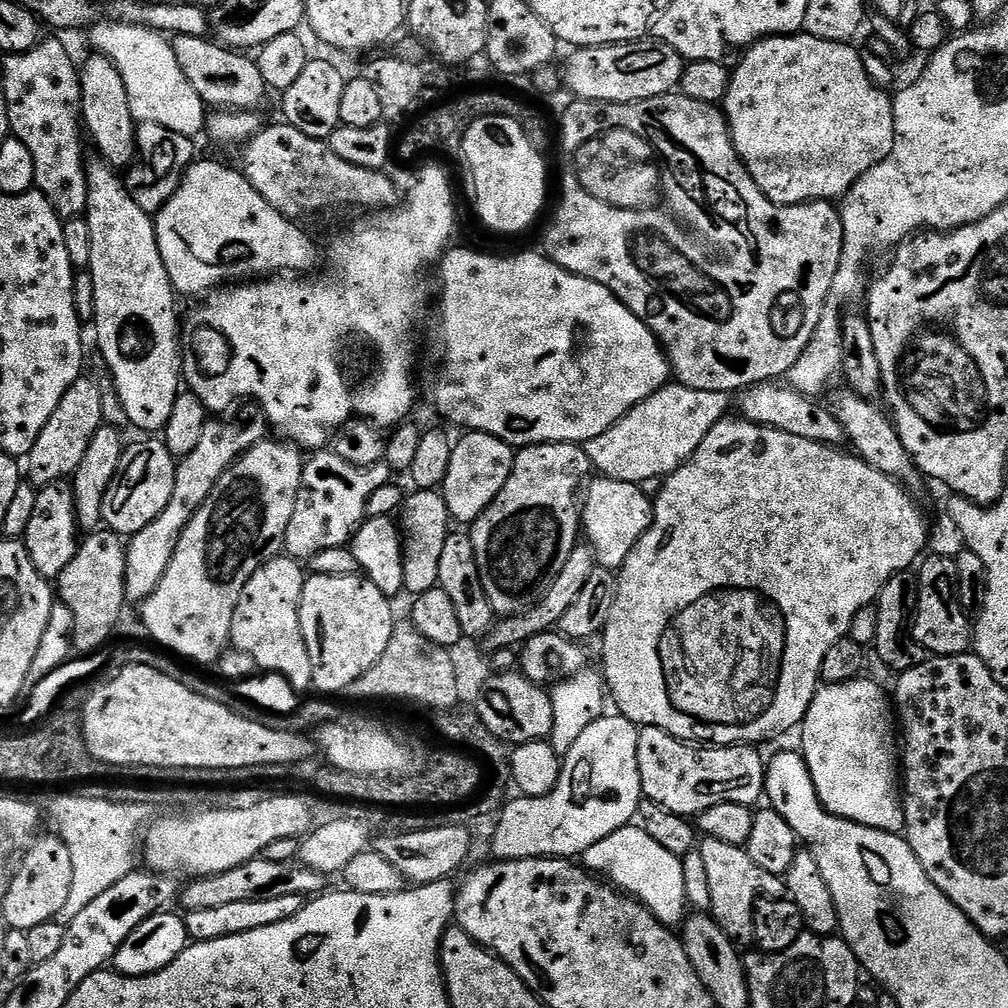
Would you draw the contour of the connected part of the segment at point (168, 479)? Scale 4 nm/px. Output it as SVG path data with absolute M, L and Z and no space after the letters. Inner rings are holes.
M140 439L144 440L138 441L137 444L129 443L125 447L118 470L114 474L114 478L104 495L103 523L111 531L125 538L130 538L138 530L150 526L150 522L154 522L154 518L158 518L158 514L162 514L162 510L166 510L166 506L170 502L170 494L174 494L174 482L176 481L176 465L178 460L177 457L170 454L170 450L164 445L163 439Z

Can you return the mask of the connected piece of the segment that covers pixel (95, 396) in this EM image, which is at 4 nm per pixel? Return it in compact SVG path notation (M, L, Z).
M81 378L70 386L70 390L58 402L58 410L50 414L50 422L42 426L42 434L38 434L38 442L34 442L34 450L26 457L26 476L37 489L47 484L58 484L75 476L78 466L82 466L82 458L90 447L90 438L105 423L102 412L103 391L101 386L92 380Z

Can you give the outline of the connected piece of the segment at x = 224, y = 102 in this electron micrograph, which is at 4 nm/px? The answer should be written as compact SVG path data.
M173 35L171 42L174 58L178 58L178 66L182 66L182 74L186 74L190 86L194 86L209 109L234 112L256 110L261 107L259 104L263 102L264 95L269 95L270 89L251 55L226 48L215 39L202 36Z

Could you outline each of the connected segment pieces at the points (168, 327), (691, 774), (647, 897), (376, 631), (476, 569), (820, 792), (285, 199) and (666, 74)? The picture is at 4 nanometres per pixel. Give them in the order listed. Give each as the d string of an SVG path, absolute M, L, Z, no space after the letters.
M92 158L84 165L88 183L88 211L90 226L90 262L87 271L94 278L94 306L96 315L96 344L104 355L104 364L112 371L111 387L120 399L129 425L141 428L144 434L163 433L170 414L174 414L174 402L182 391L182 320L176 317L178 293L172 287L172 279L166 274L162 254L158 250L156 225L153 217L128 192L127 183L117 169L106 161Z
M640 728L638 738L638 774L642 778L642 790L647 799L658 806L685 818L699 817L710 806L722 806L722 802L738 802L755 805L756 799L764 796L765 757L760 757L755 747L747 744L731 746L693 746L691 743L676 740L657 728Z
M638 826L614 830L614 834L602 838L602 842L594 842L584 852L582 864L589 873L603 878L633 900L639 900L661 924L676 926L685 919L688 899L686 886L682 886L682 859L654 842L646 830Z
M309 575L304 582L300 599L300 633L306 642L306 650L312 663L312 682L315 691L343 693L351 684L358 682L386 650L392 637L394 619L392 620L393 601L374 586L363 575L346 576Z
M531 444L528 448L521 448L515 453L510 478L506 478L506 486L502 486L498 498L494 498L494 502L489 508L471 525L472 540L464 533L467 531L449 531L446 543L442 546L442 559L438 562L438 578L440 579L438 587L446 590L446 595L450 597L450 602L454 602L454 610L458 614L458 622L462 626L465 637L483 637L493 627L494 615L492 616L492 608L497 612L495 614L497 617L516 616L519 612L524 612L527 608L534 607L550 590L550 586L558 578L558 574L562 574L562 570L566 566L566 558L570 558L570 554L575 550L578 543L578 537L581 535L582 504L578 497L593 472L593 466L588 461L588 456L585 454L583 447L579 444Z
M868 679L824 684L810 702L804 723L799 725L799 747L810 770L816 797L827 812L841 816L843 820L853 820L855 824L900 834L904 832L904 806L902 792L898 787L898 732L894 727L894 712L889 697L887 700L883 690Z
M279 122L273 128L261 127L260 133L243 145L244 165L242 171L244 176L254 186L274 210L278 210L293 222L303 221L303 216L316 216L319 212L328 212L331 208L348 208L353 204L356 208L384 208L395 205L396 184L390 177L384 176L383 171L374 168L362 168L350 166L350 162L338 158L334 150L330 150L327 142L318 138L310 138L310 134L302 134L302 130L294 130L287 122Z
M659 42L603 44L600 48L576 48L568 65L562 68L562 80L576 100L594 100L597 104L633 104L664 96L679 85L685 59L670 46Z

